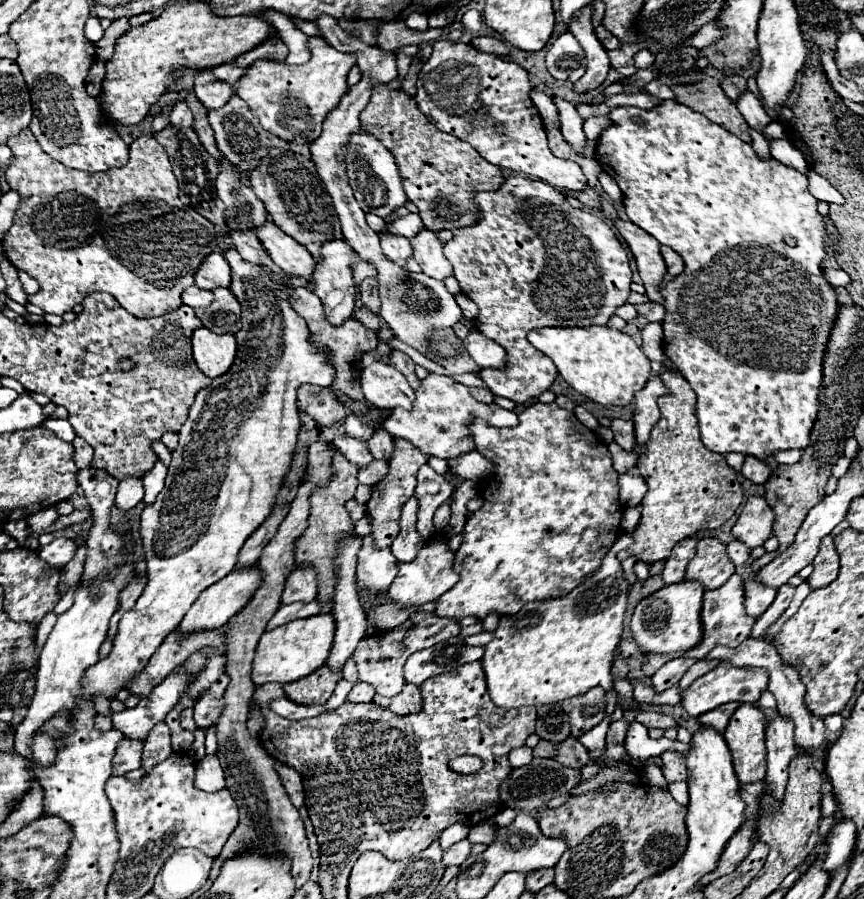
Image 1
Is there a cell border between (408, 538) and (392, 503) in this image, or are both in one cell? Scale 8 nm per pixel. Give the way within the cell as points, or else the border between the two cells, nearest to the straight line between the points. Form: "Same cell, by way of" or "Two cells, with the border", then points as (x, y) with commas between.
Two cells, with the border (390, 547), (396, 536), (400, 533), (399, 521), (404, 504), (414, 495)

